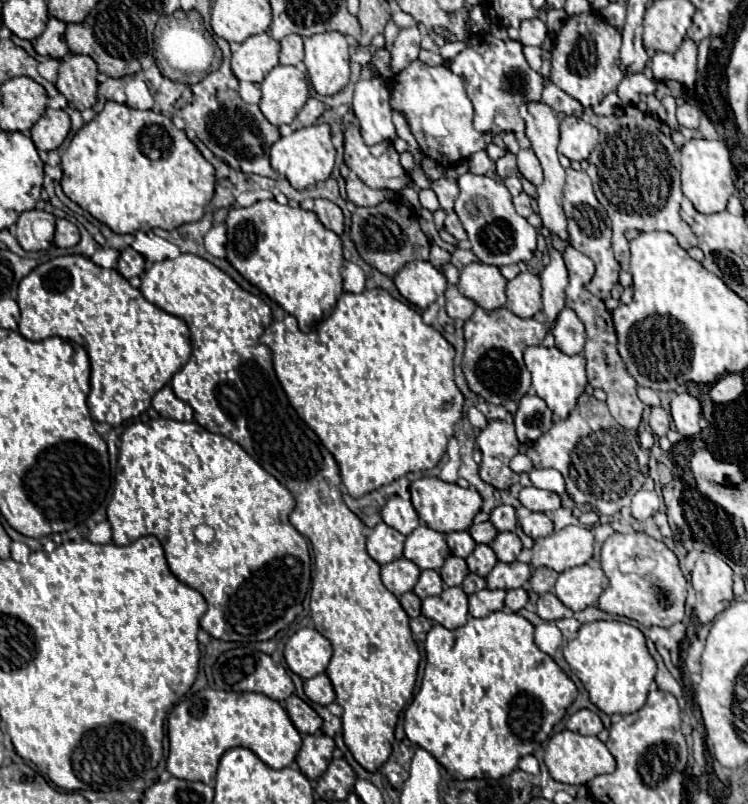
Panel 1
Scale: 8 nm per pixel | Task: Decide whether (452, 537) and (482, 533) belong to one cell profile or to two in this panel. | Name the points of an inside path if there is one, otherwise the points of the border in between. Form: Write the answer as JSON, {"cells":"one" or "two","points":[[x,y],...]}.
{"cells":"two","points":[[468,530],[471,533],[473,540],[475,540],[475,542],[477,542],[478,545]]}

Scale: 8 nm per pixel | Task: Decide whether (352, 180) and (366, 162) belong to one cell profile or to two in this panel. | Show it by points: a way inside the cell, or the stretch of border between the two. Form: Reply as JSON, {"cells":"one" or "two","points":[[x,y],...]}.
{"cells":"two","points":[[350,173],[356,174],[357,178],[359,178],[361,182],[364,182],[367,186],[369,186],[369,188],[390,190],[397,194]]}

